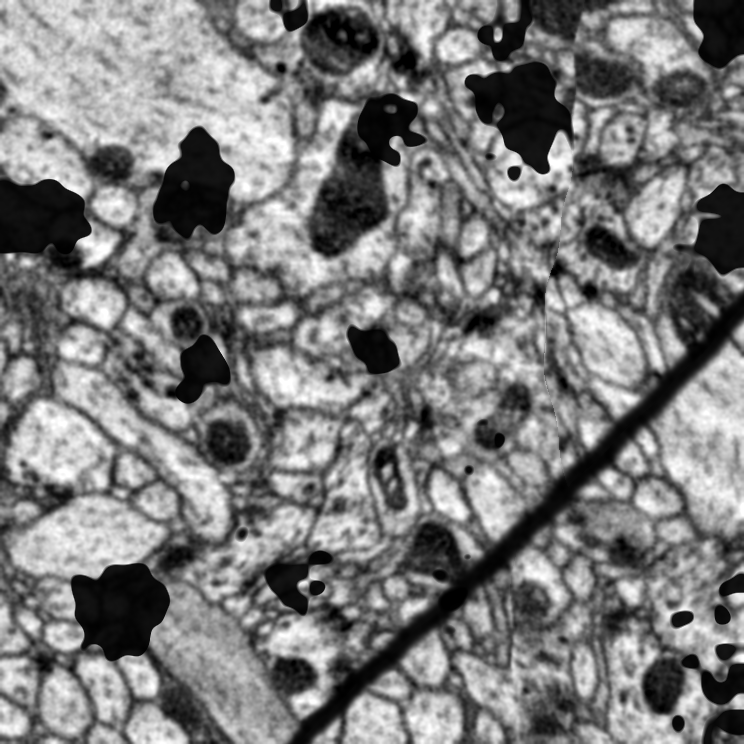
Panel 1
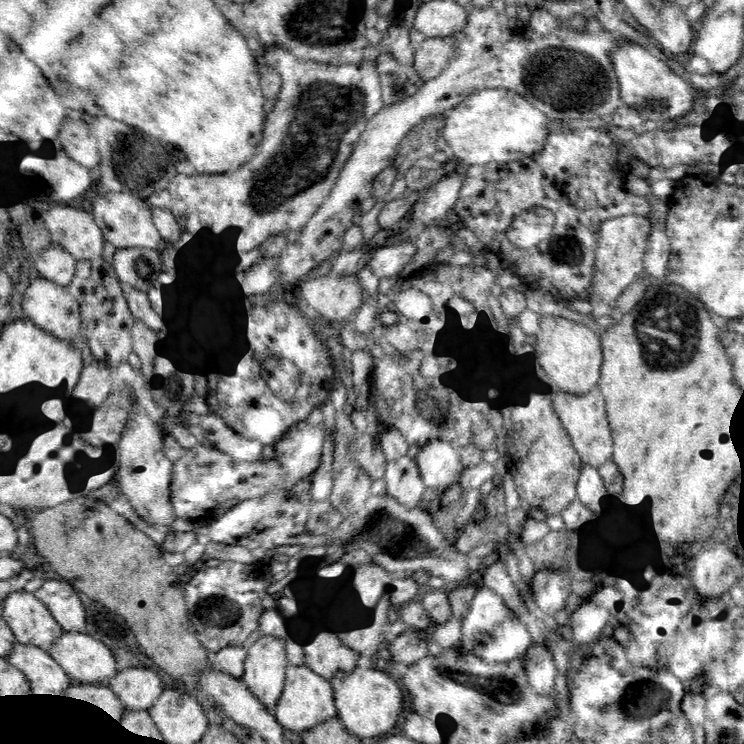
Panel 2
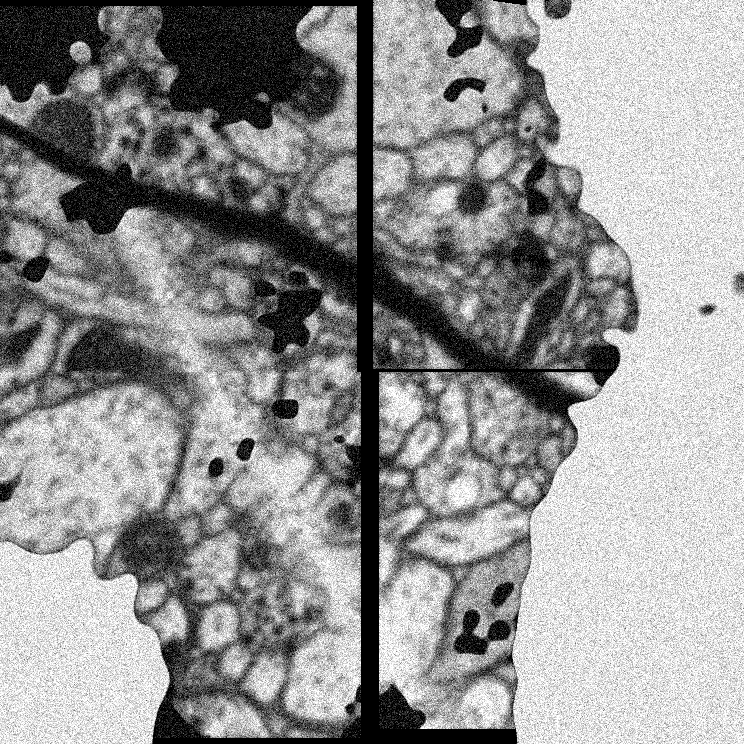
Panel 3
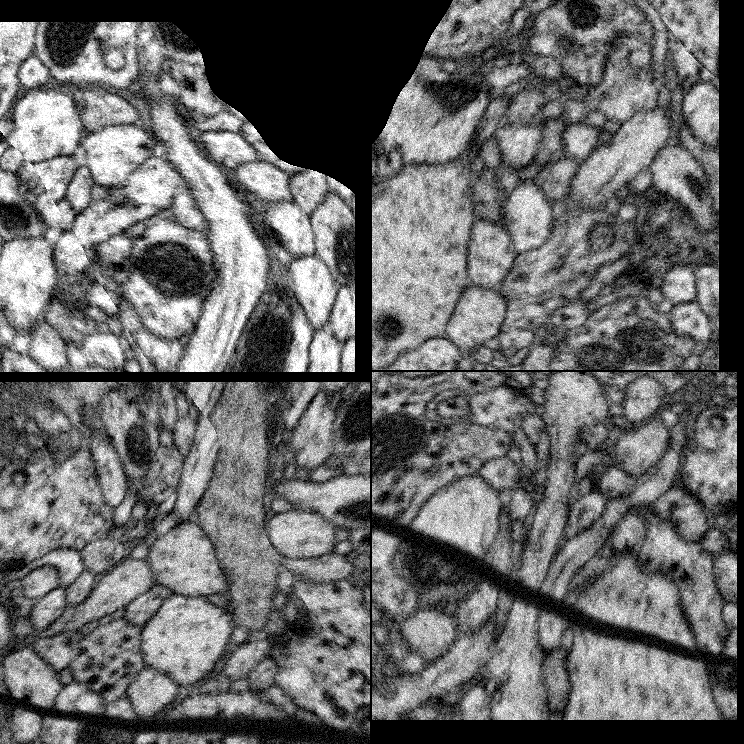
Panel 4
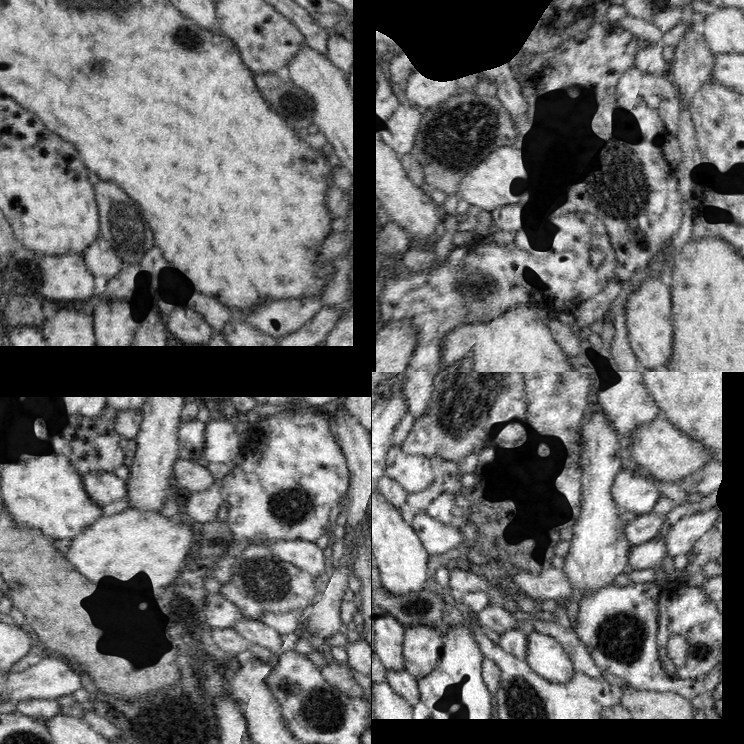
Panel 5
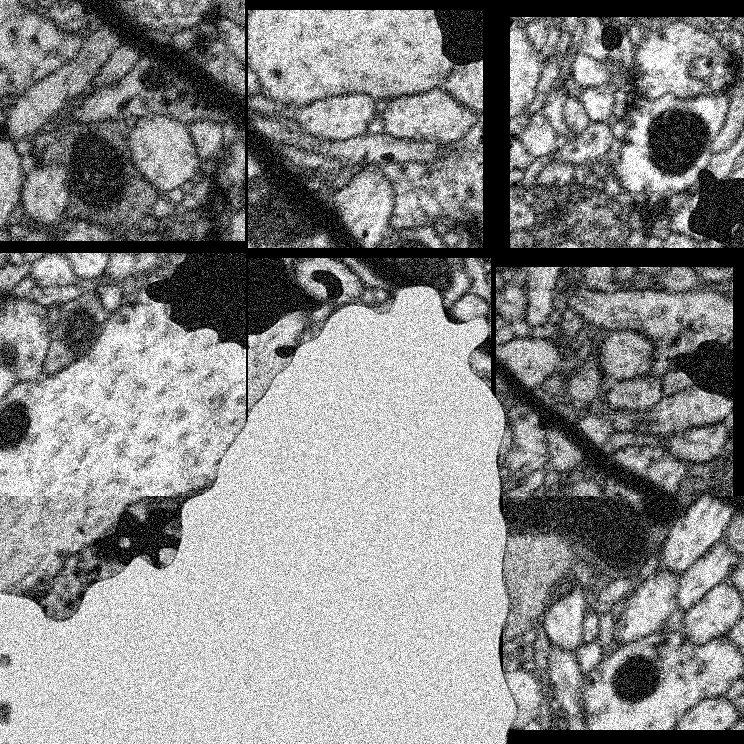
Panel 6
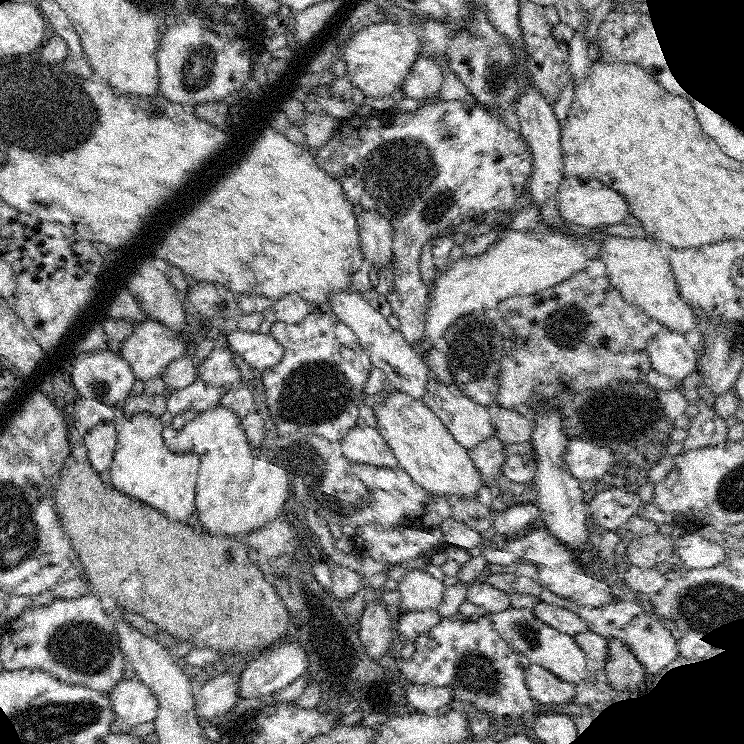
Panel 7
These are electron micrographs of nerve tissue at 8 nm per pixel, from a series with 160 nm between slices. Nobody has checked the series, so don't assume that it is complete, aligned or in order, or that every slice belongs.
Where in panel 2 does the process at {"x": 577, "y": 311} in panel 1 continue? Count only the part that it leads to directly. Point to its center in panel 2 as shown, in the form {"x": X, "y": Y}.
{"x": 569, "y": 353}

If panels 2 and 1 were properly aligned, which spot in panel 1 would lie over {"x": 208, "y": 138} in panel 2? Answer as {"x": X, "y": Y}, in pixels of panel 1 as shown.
{"x": 264, "y": 178}

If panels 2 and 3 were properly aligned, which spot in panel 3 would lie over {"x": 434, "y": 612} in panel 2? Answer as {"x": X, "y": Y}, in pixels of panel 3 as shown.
{"x": 593, "y": 322}

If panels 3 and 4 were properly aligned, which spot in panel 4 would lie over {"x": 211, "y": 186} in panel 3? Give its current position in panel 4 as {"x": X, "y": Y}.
{"x": 454, "y": 404}

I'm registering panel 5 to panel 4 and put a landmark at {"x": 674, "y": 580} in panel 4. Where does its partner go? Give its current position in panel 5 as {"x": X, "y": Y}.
{"x": 221, "y": 288}

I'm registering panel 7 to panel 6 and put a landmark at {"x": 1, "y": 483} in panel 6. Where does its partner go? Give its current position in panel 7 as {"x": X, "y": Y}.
{"x": 86, "y": 132}

